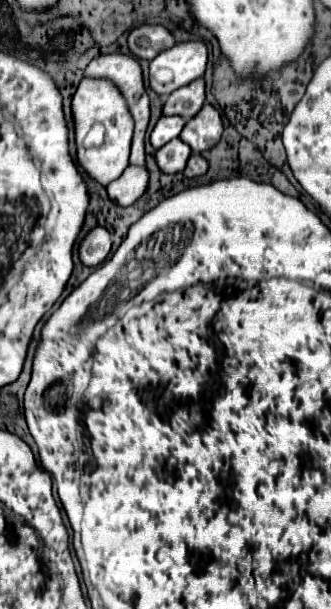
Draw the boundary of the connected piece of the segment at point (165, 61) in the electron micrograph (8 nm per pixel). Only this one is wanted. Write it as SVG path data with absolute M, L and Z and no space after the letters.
M180 42L160 52L150 62L150 88L158 96L168 96L180 86L200 78L206 70L208 48L204 42Z

